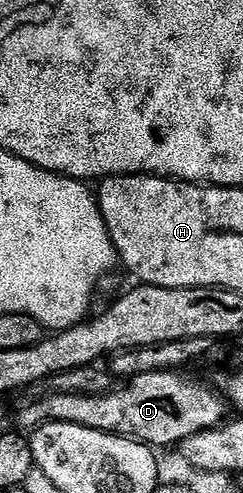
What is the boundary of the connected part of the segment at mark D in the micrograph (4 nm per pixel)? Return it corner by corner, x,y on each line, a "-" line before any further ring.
176,371
139,374
103,394
63,394
53,392
46,400
29,404
17,416
16,427
36,430
46,421
54,424
74,424
91,430
138,440
160,450
168,444
179,446
187,438
203,430
219,428
226,423
227,401
220,392
193,380
184,380

